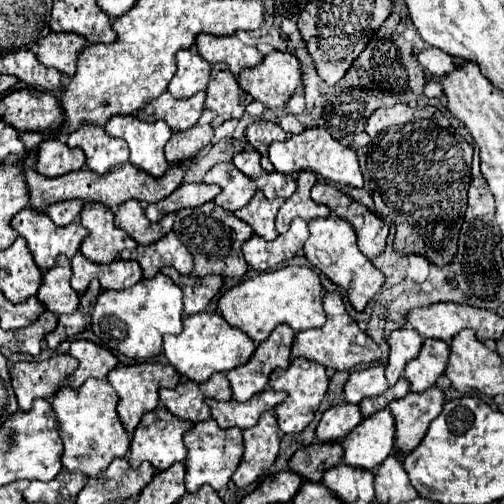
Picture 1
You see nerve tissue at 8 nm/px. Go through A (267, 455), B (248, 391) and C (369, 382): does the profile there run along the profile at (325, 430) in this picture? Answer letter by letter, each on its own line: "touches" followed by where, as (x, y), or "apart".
A: apart
B: apart
C: touches (350, 402)

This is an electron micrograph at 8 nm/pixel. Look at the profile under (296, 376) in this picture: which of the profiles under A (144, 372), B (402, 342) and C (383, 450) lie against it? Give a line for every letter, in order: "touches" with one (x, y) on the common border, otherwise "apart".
A: apart
B: apart
C: apart

